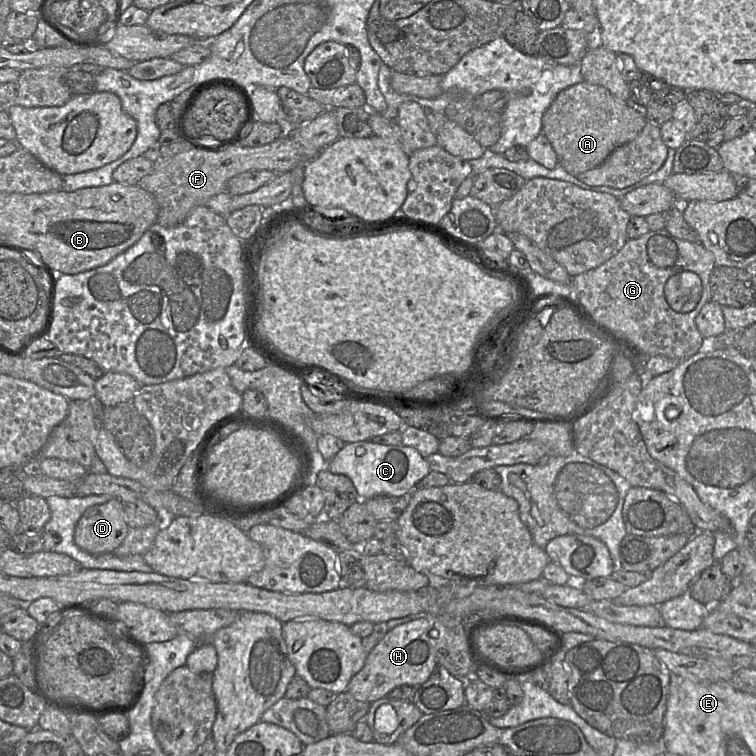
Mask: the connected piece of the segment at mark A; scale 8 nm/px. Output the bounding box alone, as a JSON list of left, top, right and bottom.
[542,81,647,177]

